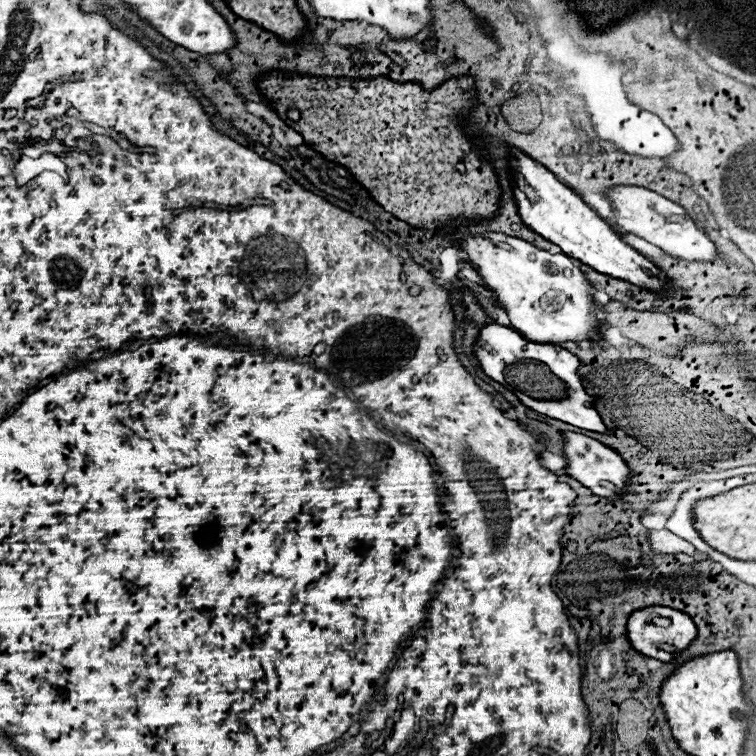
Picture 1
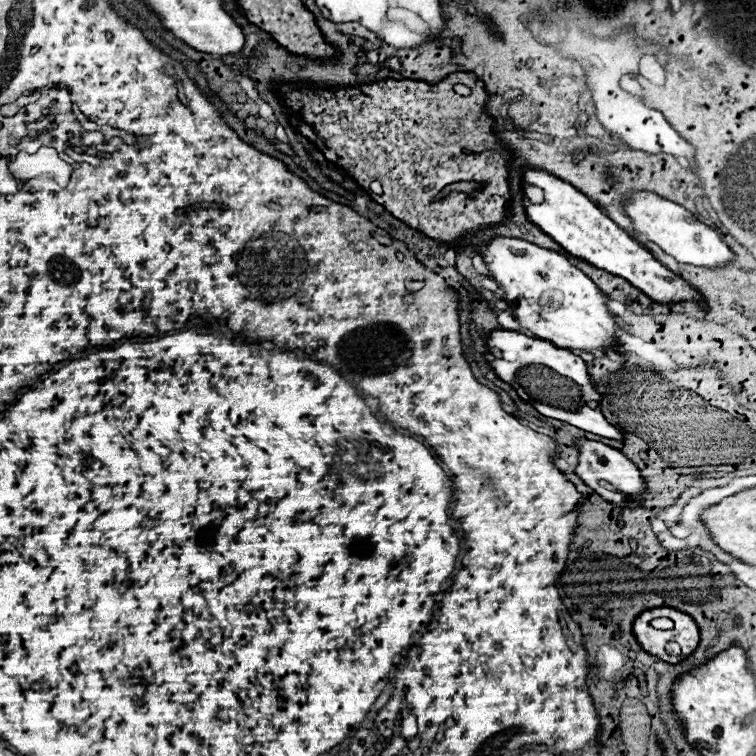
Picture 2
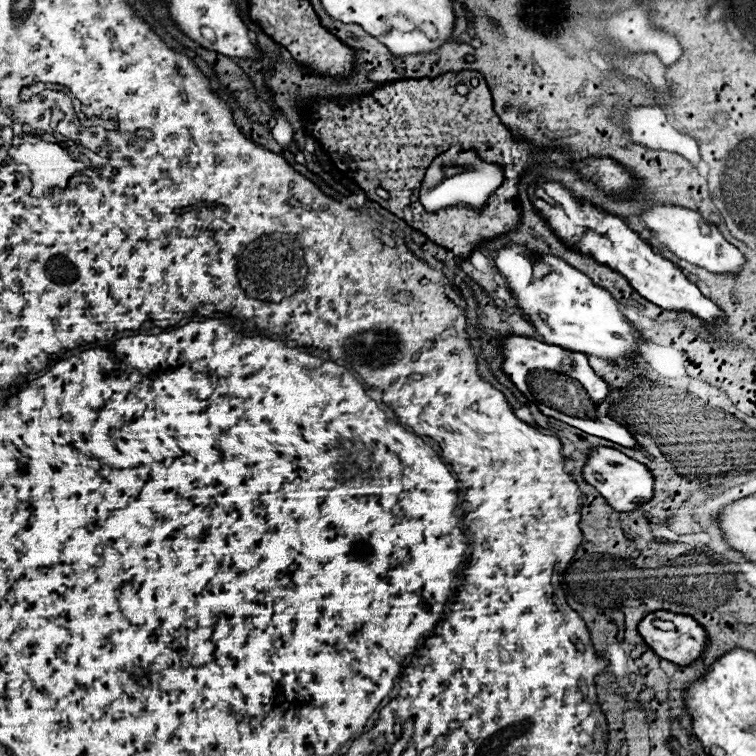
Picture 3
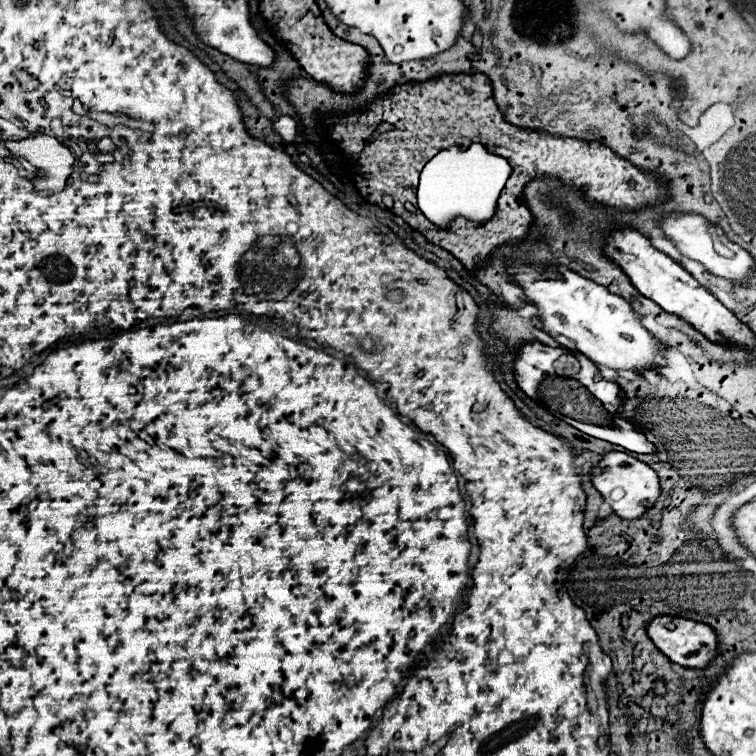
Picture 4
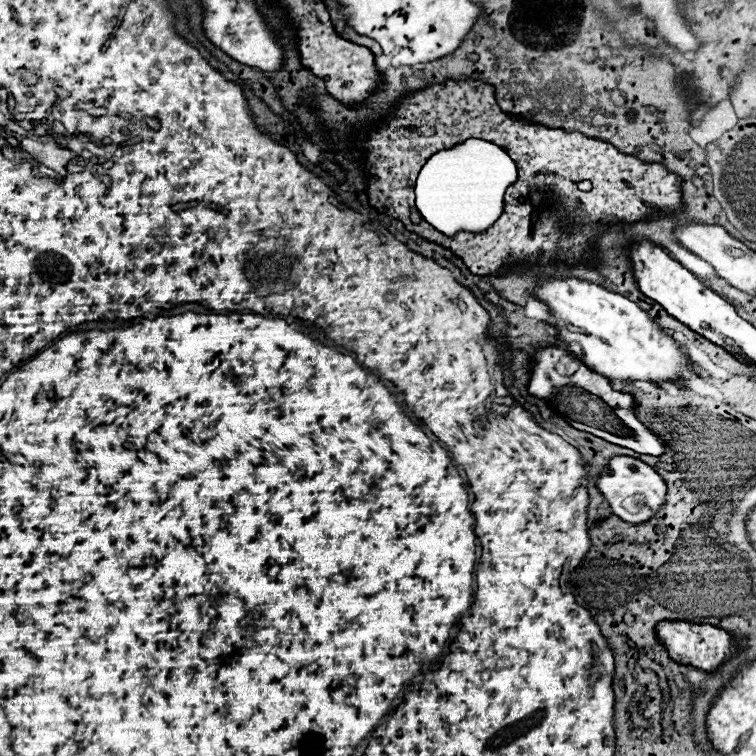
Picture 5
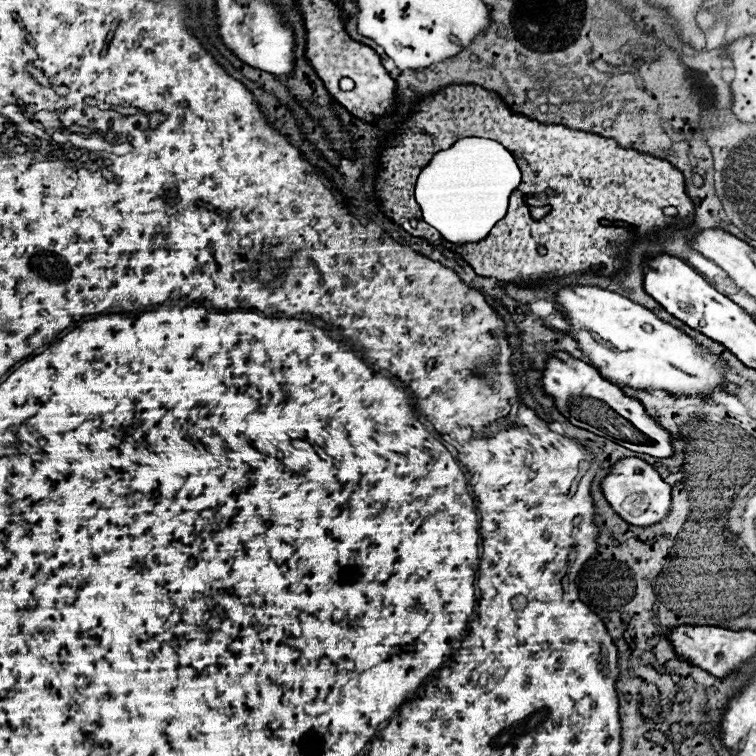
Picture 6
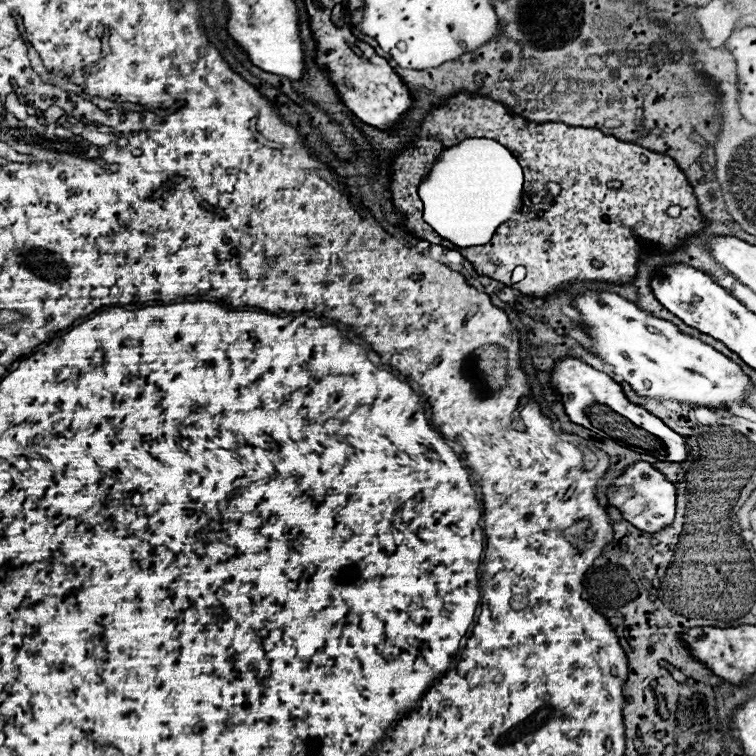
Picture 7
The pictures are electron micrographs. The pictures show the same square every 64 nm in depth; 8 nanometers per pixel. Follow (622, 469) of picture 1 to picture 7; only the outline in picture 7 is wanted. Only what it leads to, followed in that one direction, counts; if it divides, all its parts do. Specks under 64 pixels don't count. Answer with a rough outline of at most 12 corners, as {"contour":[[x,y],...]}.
{"contour":[[648,462],[608,488],[618,510],[634,496],[632,522],[654,534],[674,522],[676,486]]}

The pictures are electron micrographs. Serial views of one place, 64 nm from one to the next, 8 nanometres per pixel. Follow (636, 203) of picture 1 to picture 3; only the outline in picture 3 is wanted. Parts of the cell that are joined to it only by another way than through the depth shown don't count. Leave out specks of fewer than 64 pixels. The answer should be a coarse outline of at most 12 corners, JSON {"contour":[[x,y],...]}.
{"contour":[[680,206],[644,210],[652,234],[680,260],[738,272],[744,254],[714,224]]}

